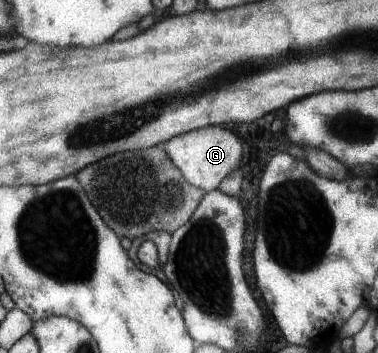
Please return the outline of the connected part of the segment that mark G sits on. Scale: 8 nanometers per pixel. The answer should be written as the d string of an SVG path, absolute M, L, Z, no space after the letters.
M207 125L183 133L166 141L162 146L189 184L206 193L217 190L234 170L242 167L242 140L232 130L222 128L221 125Z

